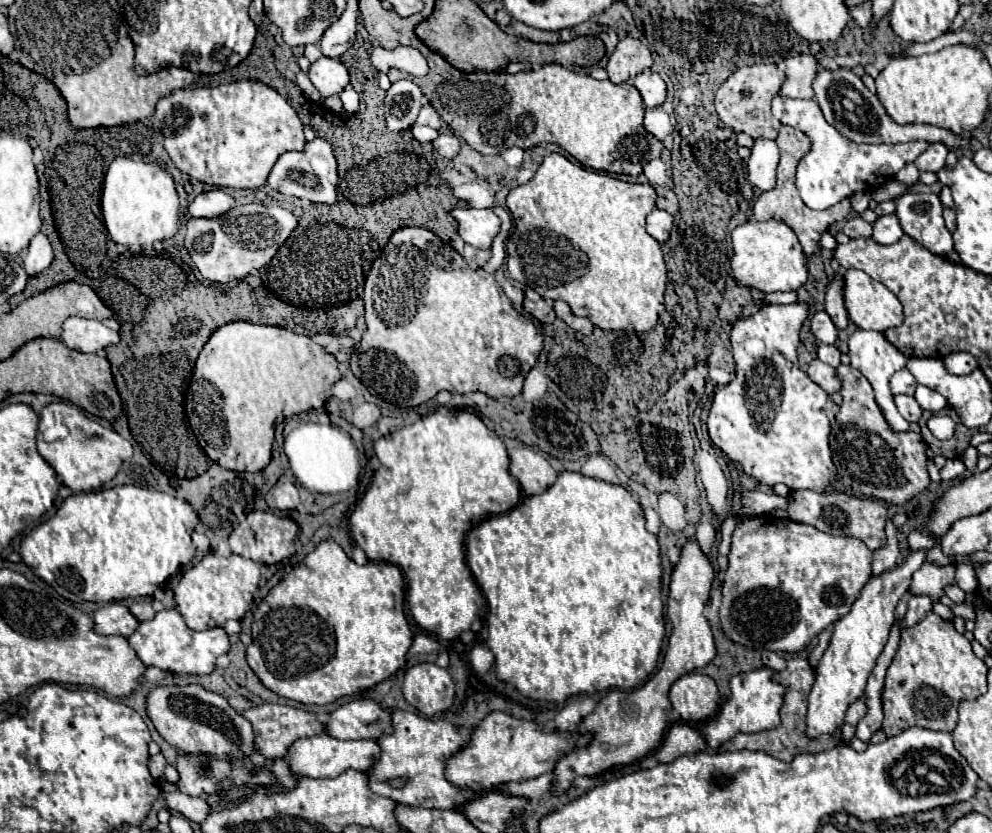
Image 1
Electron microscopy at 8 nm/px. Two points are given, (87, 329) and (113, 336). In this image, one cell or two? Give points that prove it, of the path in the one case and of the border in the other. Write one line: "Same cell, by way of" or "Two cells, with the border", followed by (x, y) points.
Same cell, by way of (100, 336)

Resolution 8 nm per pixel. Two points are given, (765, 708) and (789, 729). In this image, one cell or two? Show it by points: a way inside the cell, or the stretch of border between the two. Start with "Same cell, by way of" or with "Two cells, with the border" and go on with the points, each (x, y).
Two cells, with the border (737, 736), (738, 734), (765, 732), (776, 729), (780, 725), (780, 712), (784, 703), (785, 693), (787, 693), (787, 687), (774, 680), (778, 672)

